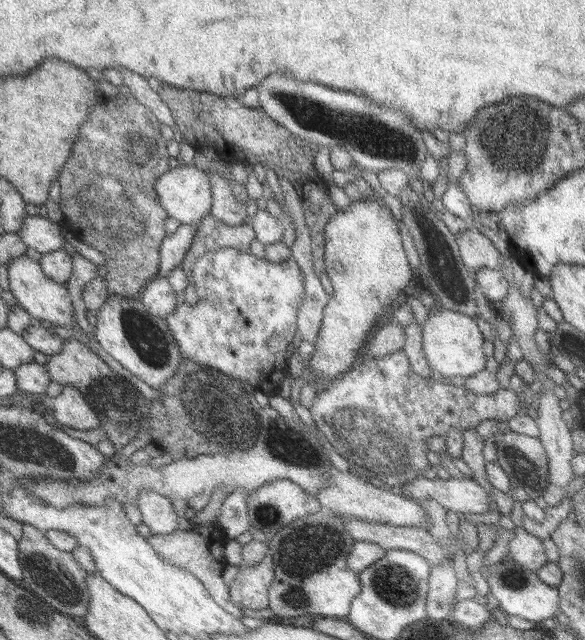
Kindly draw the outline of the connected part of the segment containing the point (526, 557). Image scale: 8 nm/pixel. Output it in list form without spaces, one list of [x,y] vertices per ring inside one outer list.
[[[515,527],[513,530],[513,538],[509,540],[508,549],[508,555],[503,559],[511,559],[525,570],[536,572],[547,563],[541,540],[522,527]]]

